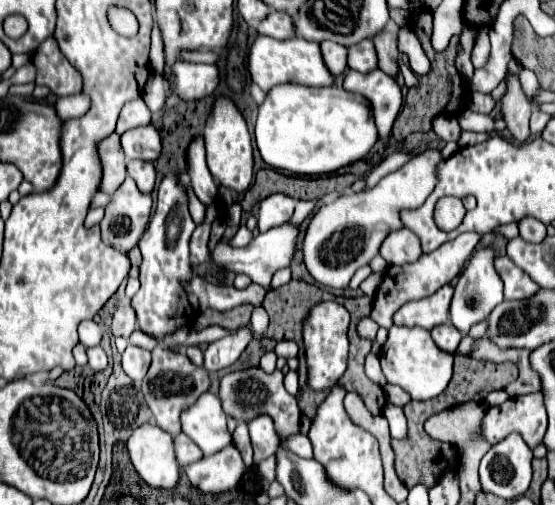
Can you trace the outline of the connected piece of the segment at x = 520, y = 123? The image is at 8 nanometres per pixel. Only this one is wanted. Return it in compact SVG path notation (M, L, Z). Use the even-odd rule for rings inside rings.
M510 76L508 78L508 94L502 98L502 116L508 124L508 130L512 134L512 138L518 144L526 144L530 140L530 128L528 128L528 120L530 120L530 112L532 106L526 100L518 76Z

